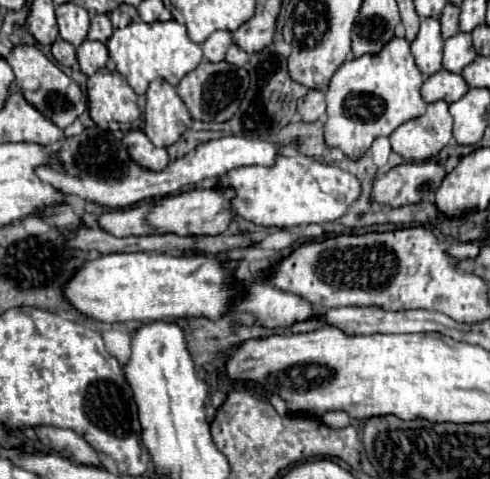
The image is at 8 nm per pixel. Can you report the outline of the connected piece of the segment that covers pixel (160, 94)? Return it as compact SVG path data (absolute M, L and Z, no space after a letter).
M155 79L147 89L145 133L155 147L173 145L191 123L185 103L177 97L175 87L163 79Z

